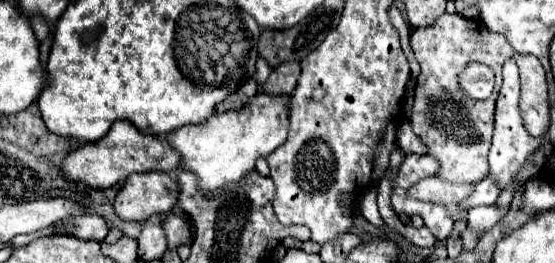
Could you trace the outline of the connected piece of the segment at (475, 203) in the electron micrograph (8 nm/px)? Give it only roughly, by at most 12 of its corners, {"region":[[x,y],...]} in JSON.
{"region":[[490,179],[474,183],[474,193],[456,205],[460,211],[494,205],[498,187]]}

